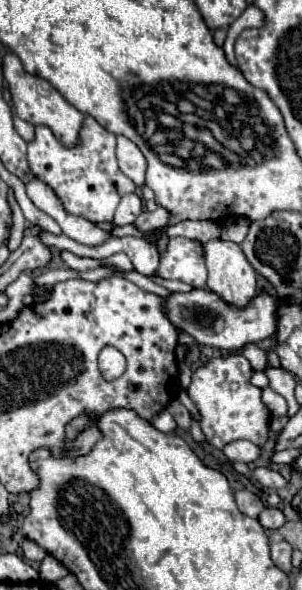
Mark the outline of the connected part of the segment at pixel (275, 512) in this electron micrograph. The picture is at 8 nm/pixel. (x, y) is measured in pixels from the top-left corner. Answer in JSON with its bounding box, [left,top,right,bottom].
[257,507,285,529]

